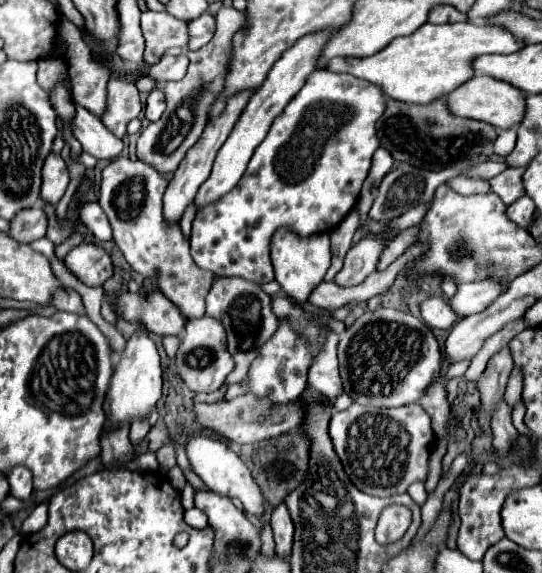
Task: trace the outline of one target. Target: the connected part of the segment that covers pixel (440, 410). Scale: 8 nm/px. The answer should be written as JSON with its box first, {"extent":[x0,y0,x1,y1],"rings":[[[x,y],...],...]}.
{"extent":[418,361,468,439],"rings":[[[468,361],[464,363],[456,363],[456,365],[452,365],[442,377],[438,377],[428,389],[426,389],[426,393],[418,399],[418,403],[426,409],[426,413],[432,417],[432,429],[434,429],[434,433],[440,437],[440,439],[444,439],[444,423],[446,423],[446,419],[448,419],[448,413],[450,413],[450,405],[448,405],[448,399],[446,399],[446,383],[450,381],[450,379],[454,379],[454,377],[462,377],[464,373],[466,373],[466,369],[468,369]]]}

